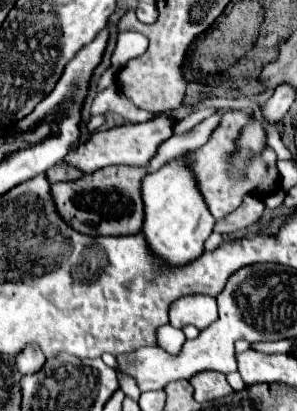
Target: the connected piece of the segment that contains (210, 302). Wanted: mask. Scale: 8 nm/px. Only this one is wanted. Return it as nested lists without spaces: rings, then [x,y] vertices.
[[[206,295],[196,297],[180,297],[170,305],[170,325],[182,329],[186,325],[194,325],[200,331],[210,327],[218,319],[216,299]]]

